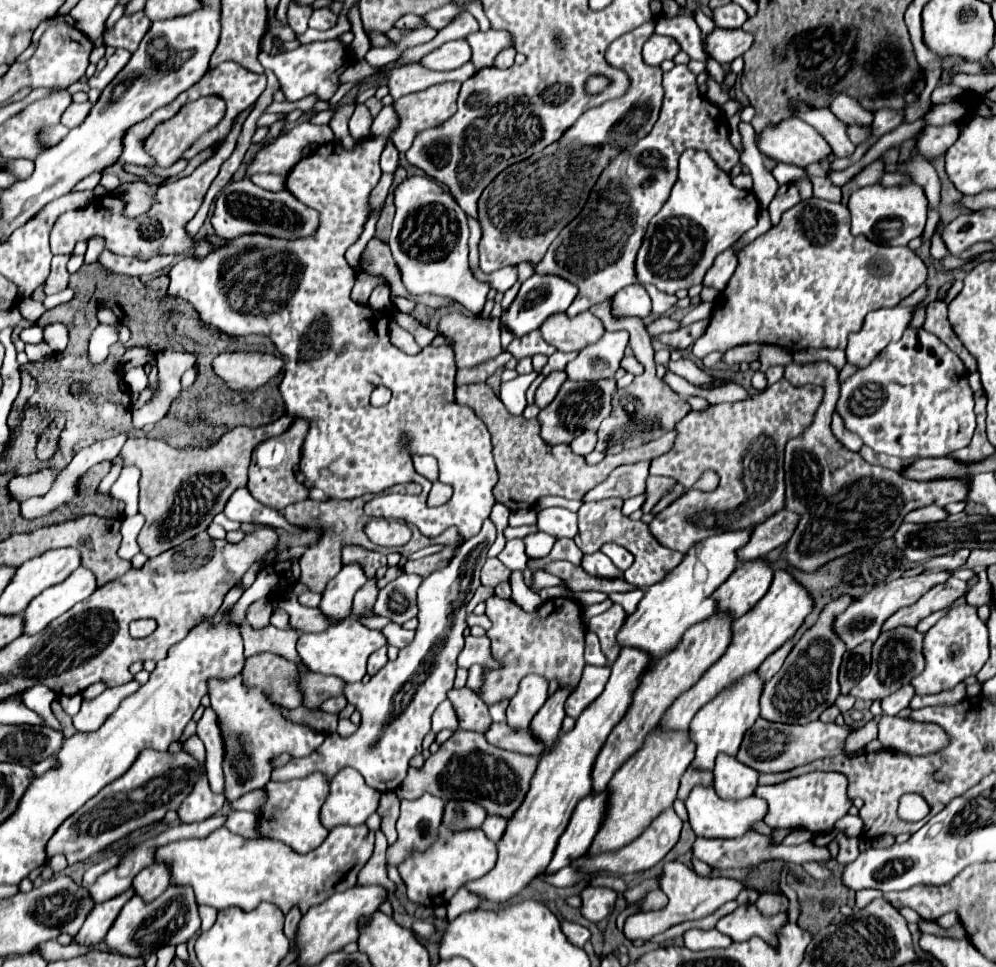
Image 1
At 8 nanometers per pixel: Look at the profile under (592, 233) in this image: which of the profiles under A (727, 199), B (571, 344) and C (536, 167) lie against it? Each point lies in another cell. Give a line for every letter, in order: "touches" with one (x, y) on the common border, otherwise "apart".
A: touches (668, 197)
B: touches (576, 313)
C: touches (606, 167)

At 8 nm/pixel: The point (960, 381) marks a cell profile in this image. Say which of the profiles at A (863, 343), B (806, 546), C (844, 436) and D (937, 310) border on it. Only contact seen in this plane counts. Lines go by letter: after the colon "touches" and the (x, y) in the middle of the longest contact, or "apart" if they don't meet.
A: touches (884, 349)
B: touches (838, 396)
C: touches (848, 429)
D: touches (947, 347)

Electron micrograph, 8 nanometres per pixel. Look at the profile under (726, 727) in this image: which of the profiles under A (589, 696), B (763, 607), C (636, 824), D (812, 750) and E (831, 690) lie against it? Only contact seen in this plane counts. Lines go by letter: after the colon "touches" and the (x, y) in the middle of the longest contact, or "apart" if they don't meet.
A: apart
B: touches (717, 694)
C: touches (694, 746)
D: touches (743, 735)
E: touches (759, 700)

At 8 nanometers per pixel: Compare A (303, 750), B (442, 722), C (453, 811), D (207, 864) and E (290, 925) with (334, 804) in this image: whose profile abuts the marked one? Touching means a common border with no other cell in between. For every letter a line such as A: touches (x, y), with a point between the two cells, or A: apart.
A: apart
B: apart
C: apart
D: touches (347, 825)
E: apart

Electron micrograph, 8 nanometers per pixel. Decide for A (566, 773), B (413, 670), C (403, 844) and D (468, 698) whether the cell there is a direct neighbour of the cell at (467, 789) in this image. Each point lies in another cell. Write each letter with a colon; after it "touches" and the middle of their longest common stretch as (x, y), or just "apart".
A: touches (527, 790)
B: touches (402, 779)
C: touches (422, 795)
D: touches (472, 730)

